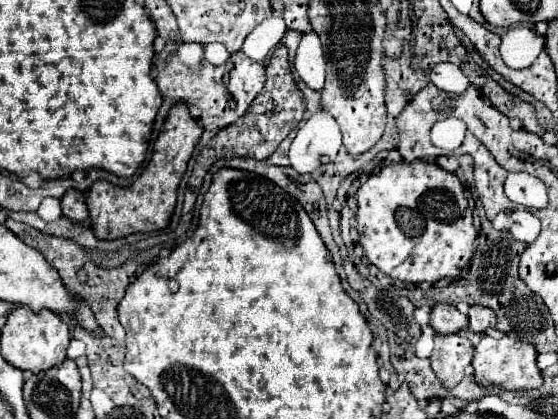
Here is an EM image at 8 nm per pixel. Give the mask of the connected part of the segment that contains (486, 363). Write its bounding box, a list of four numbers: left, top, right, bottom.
[472,335,542,389]

